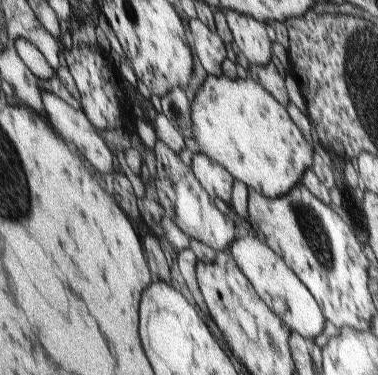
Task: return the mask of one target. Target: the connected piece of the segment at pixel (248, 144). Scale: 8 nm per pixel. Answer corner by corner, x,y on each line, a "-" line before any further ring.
208,74
204,84
195,94
191,103
191,120
193,138
198,143
199,151
214,163
220,163
234,180
241,181
248,189
267,196
268,199
278,199
294,190
294,185
300,177
313,166
312,145
304,139
302,131
290,119
288,111
254,79
230,79
223,74
215,76

